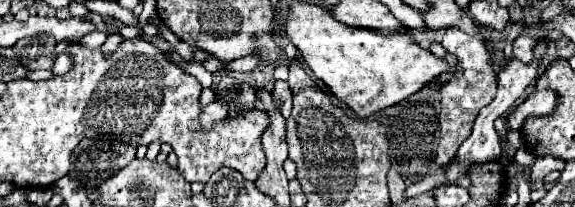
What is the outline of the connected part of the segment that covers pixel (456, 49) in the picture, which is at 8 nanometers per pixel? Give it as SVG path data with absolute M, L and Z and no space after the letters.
M446 29L442 47L448 53L456 55L456 59L458 59L458 71L440 89L440 115L438 115L440 143L438 143L434 161L436 161L436 165L446 167L454 159L454 153L458 153L458 145L466 137L470 137L470 129L474 125L478 111L496 97L496 73L488 63L488 59L490 59L488 51L478 35L468 35L458 29Z

